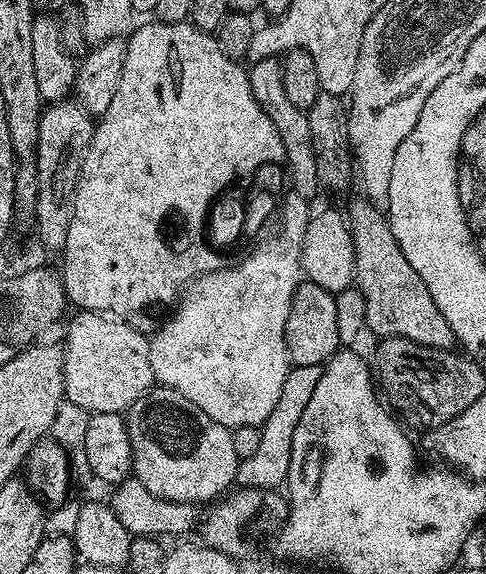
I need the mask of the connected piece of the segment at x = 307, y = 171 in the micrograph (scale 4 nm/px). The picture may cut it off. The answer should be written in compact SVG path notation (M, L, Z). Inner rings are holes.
M273 56L250 62L247 78L253 91L253 99L261 102L265 115L269 115L273 127L277 129L277 135L281 137L285 173L289 178L290 188L297 195L314 198L314 193L320 192L321 186L317 175L317 159L313 155L313 135L309 135L309 119L306 112L293 107L293 103L289 103L285 95L282 60L278 56Z

